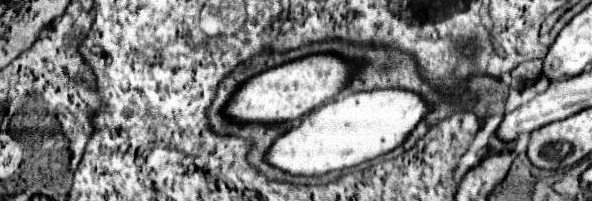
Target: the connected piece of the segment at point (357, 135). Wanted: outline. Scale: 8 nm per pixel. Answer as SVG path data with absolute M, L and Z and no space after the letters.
M405 89L359 91L357 95L351 97L347 95L339 101L331 101L321 105L319 109L309 111L309 115L305 115L297 125L291 125L285 133L281 133L281 137L277 137L277 141L273 141L273 145L265 153L265 163L299 177L321 177L331 171L351 169L399 147L409 137L409 133L427 117L429 111L431 111L429 103L413 91Z

